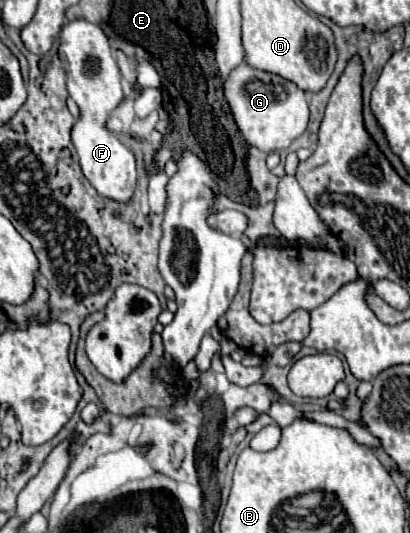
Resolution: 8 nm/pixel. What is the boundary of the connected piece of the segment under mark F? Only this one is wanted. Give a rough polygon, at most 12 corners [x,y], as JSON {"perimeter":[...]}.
{"perimeter":[[68,21],[72,143],[100,197],[128,203],[134,153],[106,129],[124,99],[104,31]]}

